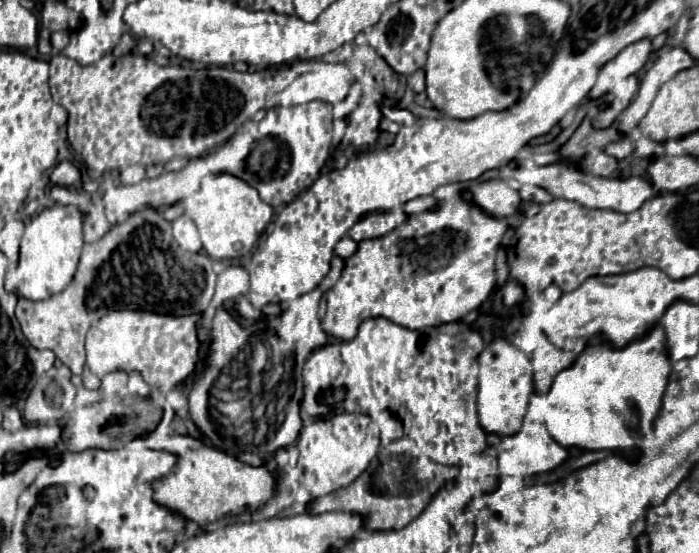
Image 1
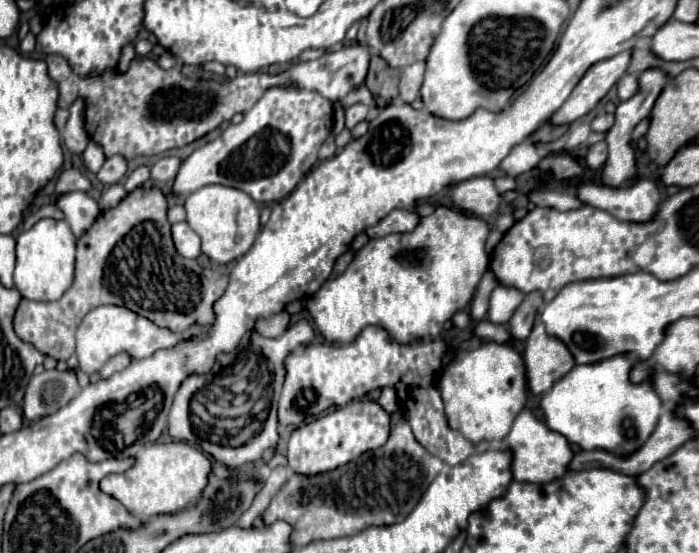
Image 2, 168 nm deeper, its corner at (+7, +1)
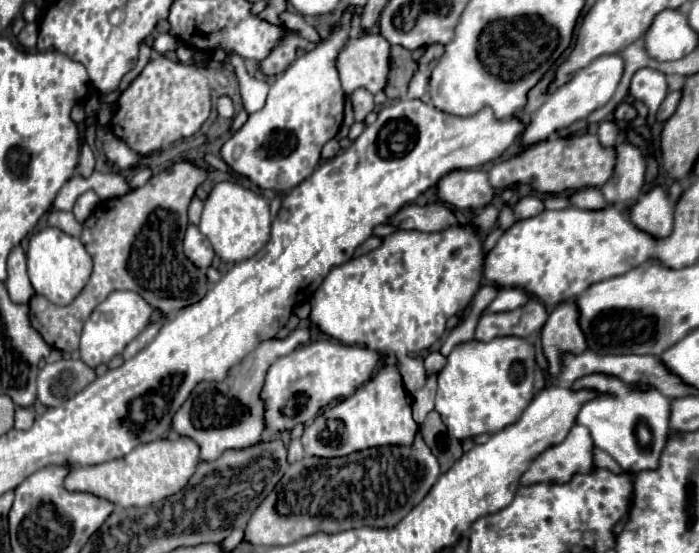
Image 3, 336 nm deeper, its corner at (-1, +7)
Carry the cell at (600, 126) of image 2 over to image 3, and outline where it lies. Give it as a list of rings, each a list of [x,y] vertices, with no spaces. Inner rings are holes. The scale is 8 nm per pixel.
[[[620,103],[616,107],[616,111],[614,111],[614,121],[618,121],[618,123],[632,121],[634,117],[636,117],[636,109],[632,105],[628,105],[628,103]]]

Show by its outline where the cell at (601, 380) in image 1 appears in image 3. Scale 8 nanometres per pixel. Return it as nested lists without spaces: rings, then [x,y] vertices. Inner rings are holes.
[[[592,373],[586,377],[580,377],[572,383],[574,391],[590,389],[596,391],[596,397],[592,401],[586,401],[578,415],[576,423],[588,427],[592,441],[598,449],[610,453],[618,465],[626,473],[638,473],[644,469],[656,469],[660,453],[664,445],[668,443],[668,417],[670,417],[670,401],[664,397],[658,389],[636,389],[618,377],[604,375],[604,373]]]

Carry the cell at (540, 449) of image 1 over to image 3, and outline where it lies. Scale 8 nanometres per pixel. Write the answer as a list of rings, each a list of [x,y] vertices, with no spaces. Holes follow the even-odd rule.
[[[574,425],[560,445],[548,447],[522,475],[524,485],[532,483],[564,483],[574,473],[590,473],[592,463],[592,437],[584,425]]]

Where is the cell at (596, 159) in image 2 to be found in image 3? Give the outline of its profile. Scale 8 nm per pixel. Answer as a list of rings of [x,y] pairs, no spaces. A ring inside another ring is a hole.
[[[604,121],[600,123],[600,129],[598,129],[598,137],[602,141],[604,147],[612,147],[618,139],[618,127],[614,121]]]

